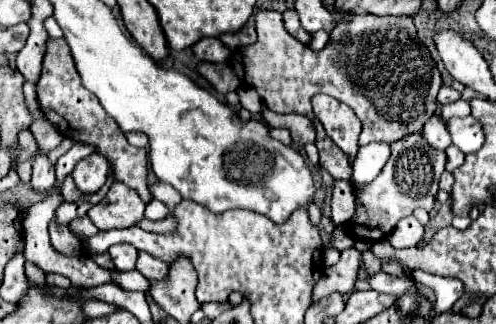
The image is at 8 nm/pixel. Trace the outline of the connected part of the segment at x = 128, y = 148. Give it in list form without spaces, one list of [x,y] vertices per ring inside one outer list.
[[[63,38],[47,40],[43,72],[41,72],[41,80],[37,82],[37,98],[39,98],[39,106],[43,108],[45,118],[65,138],[71,138],[71,140],[83,142],[83,144],[93,144],[99,150],[99,154],[103,154],[113,164],[115,180],[137,190],[145,202],[151,200],[149,186],[147,186],[147,152],[143,148],[135,148],[127,142],[125,134],[115,124],[115,120],[111,120],[111,116],[107,116],[107,112],[103,112],[103,106],[99,104],[97,96],[93,96],[81,84],[81,76],[75,68],[71,50]]]

